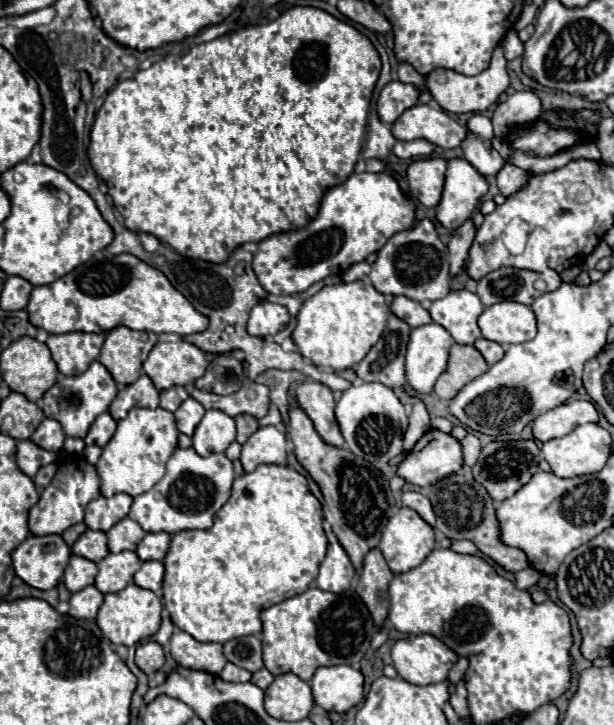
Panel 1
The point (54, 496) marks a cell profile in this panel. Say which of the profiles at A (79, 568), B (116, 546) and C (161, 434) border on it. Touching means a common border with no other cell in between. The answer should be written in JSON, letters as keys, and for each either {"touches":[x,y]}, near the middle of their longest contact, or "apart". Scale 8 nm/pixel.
{"A":"apart","B":"apart","C":{"touches":[99,478]}}

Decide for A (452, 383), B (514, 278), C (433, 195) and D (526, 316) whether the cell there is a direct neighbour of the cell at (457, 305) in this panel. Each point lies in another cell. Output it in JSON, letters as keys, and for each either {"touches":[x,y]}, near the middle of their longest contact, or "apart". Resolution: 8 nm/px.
{"A":{"touches":[462,344]},"B":{"touches":[478,297]},"C":"apart","D":{"touches":[478,318]}}

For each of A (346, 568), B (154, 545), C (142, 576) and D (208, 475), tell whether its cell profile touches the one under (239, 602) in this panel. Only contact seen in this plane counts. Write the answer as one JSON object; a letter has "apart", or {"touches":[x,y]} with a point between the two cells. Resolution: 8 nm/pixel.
{"A":{"touches":[320,564]},"B":{"touches":[168,548]},"C":{"touches":[163,575]},"D":{"touches":[213,517]}}

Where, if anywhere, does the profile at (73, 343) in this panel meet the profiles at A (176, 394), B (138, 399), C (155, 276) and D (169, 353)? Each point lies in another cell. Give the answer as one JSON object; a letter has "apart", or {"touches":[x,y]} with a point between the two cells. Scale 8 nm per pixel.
{"A":"apart","B":"apart","C":{"touches":[76,330]},"D":"apart"}

